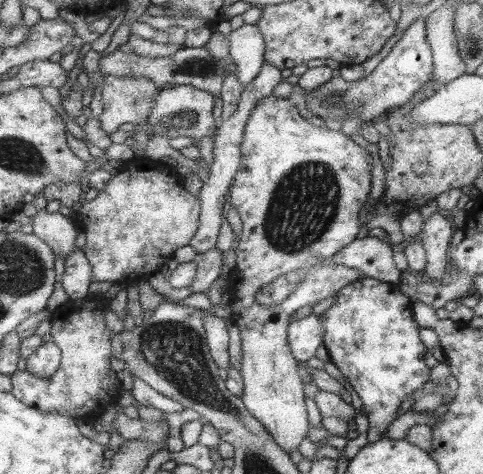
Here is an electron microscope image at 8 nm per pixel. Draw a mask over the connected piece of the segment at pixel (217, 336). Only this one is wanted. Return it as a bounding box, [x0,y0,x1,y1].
[201,310,229,370]

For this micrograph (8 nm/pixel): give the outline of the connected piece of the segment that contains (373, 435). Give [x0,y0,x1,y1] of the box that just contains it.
[321,276,431,444]

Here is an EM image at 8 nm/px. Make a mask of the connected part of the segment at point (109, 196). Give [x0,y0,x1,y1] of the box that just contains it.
[75,162,201,282]

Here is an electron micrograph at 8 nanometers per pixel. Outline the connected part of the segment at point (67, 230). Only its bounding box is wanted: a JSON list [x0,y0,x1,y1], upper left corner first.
[31,208,75,258]

